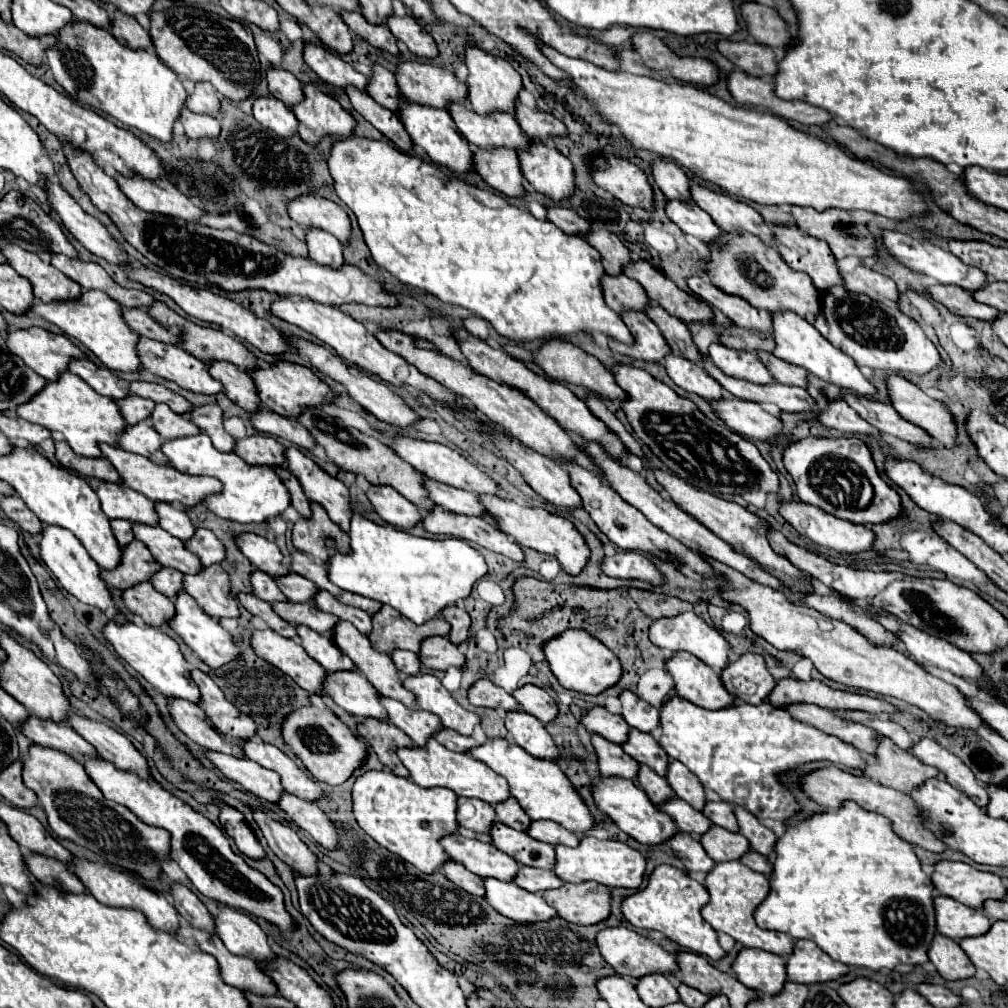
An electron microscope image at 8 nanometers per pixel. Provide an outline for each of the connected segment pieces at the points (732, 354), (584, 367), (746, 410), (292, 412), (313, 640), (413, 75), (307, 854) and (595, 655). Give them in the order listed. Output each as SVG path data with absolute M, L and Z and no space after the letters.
M719 342L709 346L709 358L713 364L731 378L741 378L753 384L775 384L771 372L763 366L763 362L753 352L737 352L729 350Z
M547 342L537 354L535 354L539 366L545 370L545 374L557 382L567 382L567 384L573 384L573 386L585 386L589 392L597 394L597 396L603 396L611 402L619 402L623 404L627 400L627 394L625 390L619 388L619 384L615 382L615 376L595 358L595 356L589 356L585 354L581 348L569 344L569 342Z
M723 398L713 404L713 408L731 430L747 438L771 440L783 432L783 420L769 414L755 402L741 398Z
M283 358L273 362L269 368L255 368L255 370L249 370L247 374L255 382L255 390L259 394L261 404L281 416L297 416L307 406L319 406L319 404L331 400L331 396L333 396L333 390L327 384L323 384L313 374L313 370L309 370L307 366L283 360Z
M295 626L297 636L299 636L299 644L305 648L305 652L317 660L327 672L335 672L335 670L351 670L353 662L351 658L347 658L331 640L331 636L323 636L307 626Z
M401 62L395 76L399 90L413 104L443 110L449 110L453 104L467 104L467 86L449 70L419 62Z
M255 810L255 820L263 830L269 848L279 856L279 860L283 860L291 870L299 872L301 876L319 874L317 856L307 848L305 842L299 840L299 836L291 828L283 826L261 810Z
M565 630L559 636L549 638L543 644L543 654L559 684L581 694L601 694L603 690L611 688L621 676L621 664L617 656L585 630Z

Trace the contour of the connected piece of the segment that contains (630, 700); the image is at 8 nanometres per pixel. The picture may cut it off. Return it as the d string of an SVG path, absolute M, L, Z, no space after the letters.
M623 690L623 694L619 694L621 700L621 716L625 718L625 722L641 732L653 732L659 724L659 710L655 706L651 706L649 702L641 700L637 694L633 694L631 690Z

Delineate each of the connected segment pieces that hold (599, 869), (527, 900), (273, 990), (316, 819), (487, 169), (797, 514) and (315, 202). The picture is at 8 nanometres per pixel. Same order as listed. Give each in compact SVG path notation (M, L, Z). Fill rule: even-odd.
M585 836L579 846L567 848L567 846L553 846L555 848L555 864L553 872L563 882L581 882L581 880L595 880L605 886L621 886L621 888L633 888L637 890L643 882L645 874L645 858L629 848L627 844L619 840L599 840L595 836Z
M483 878L485 900L499 914L515 922L539 922L555 916L555 910L539 894L531 894L513 882Z
M183 924L185 938L195 938L201 948L209 954L213 954L221 966L221 976L229 986L235 986L239 990L247 990L259 996L277 996L279 990L271 976L259 968L257 962L251 962L249 958L239 958L231 954L225 944L219 938L211 938L209 934L203 934L201 930L191 930L187 924Z
M283 792L279 796L277 806L283 812L287 812L289 820L293 820L301 830L309 832L315 838L315 842L319 842L323 848L333 850L339 846L333 822L313 802L297 798L289 792Z
M475 148L475 168L479 176L497 192L523 198L525 176L515 150L479 150Z
M789 502L781 506L781 514L783 518L803 536L807 536L809 540L813 540L817 546L835 550L835 552L843 552L843 554L859 554L859 552L867 552L873 548L875 544L875 532L867 526L861 524L851 524L847 520L835 518L823 510L819 510L817 506L809 506L805 502Z
M297 198L297 202L291 202L291 218L295 218L295 222L303 228L319 228L333 234L343 246L349 244L351 220L335 202L327 198Z

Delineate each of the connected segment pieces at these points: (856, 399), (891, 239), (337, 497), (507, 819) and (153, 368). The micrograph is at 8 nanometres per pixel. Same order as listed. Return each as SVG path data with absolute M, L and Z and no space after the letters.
M845 394L843 400L847 404L851 404L851 408L857 410L857 414L867 420L869 424L873 424L877 430L881 432L887 432L891 436L897 436L901 440L907 440L911 442L917 450L925 450L925 452L931 452L935 450L933 446L933 438L919 426L913 426L911 422L903 420L893 406L887 406L887 404L881 404L877 400L871 400L871 398L863 398L863 396L857 396L857 394Z
M881 230L881 242L883 246L887 248L887 252L897 260L901 262L903 266L911 268L913 272L919 272L919 274L925 274L925 276L931 276L935 278L937 282L941 284L955 284L955 286L961 286L965 290L977 290L979 286L983 286L983 282L987 282L985 274L977 268L971 268L967 264L963 264L957 256L953 256L949 250L943 250L941 246L925 240L925 238L913 238L909 234L901 234L901 232L891 232L891 230Z
M295 446L285 450L285 460L285 468L299 480L305 496L327 508L331 520L347 532L351 520L347 486L341 480L329 476L321 466L317 466Z
M507 798L499 804L495 804L495 814L497 814L497 820L515 828L515 830L527 830L529 826L529 818L527 814L523 812L523 808L519 806L519 802L515 802L515 798Z
M141 336L137 344L137 354L143 368L155 376L173 380L191 392L215 394L223 390L219 382L207 374L207 366L193 354L187 354L181 346L165 344L145 336Z

